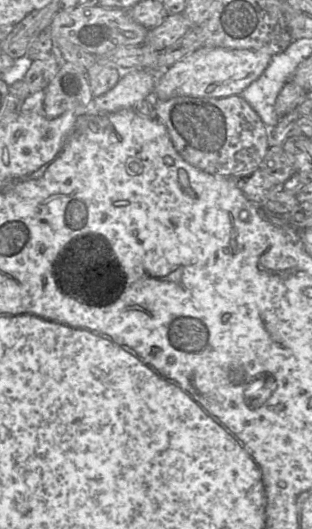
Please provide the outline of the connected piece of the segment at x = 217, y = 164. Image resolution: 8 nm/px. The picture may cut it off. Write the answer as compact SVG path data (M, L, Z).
M232 95L224 98L199 98L190 96L173 97L168 100L158 100L155 98L155 109L158 120L162 122L169 133L172 143L181 157L190 165L210 174L220 176L236 176L238 173L250 173L260 167L269 149L269 127L267 127L259 115L253 110L250 104L240 95Z

